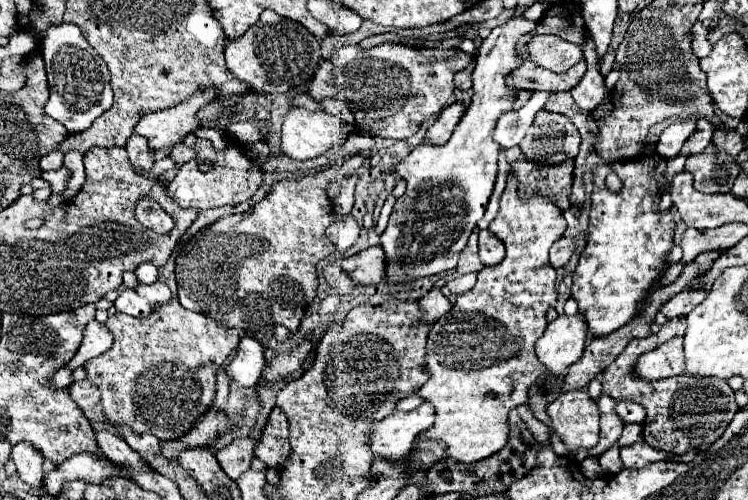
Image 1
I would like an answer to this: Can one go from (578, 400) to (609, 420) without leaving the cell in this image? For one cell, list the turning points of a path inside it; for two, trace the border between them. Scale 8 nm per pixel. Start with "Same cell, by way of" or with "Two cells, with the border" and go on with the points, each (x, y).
Two cells, with the border (569, 453), (576, 451), (580, 448), (591, 449), (594, 446), (596, 446), (596, 444), (598, 444), (600, 439), (601, 426), (600, 409), (596, 400)

